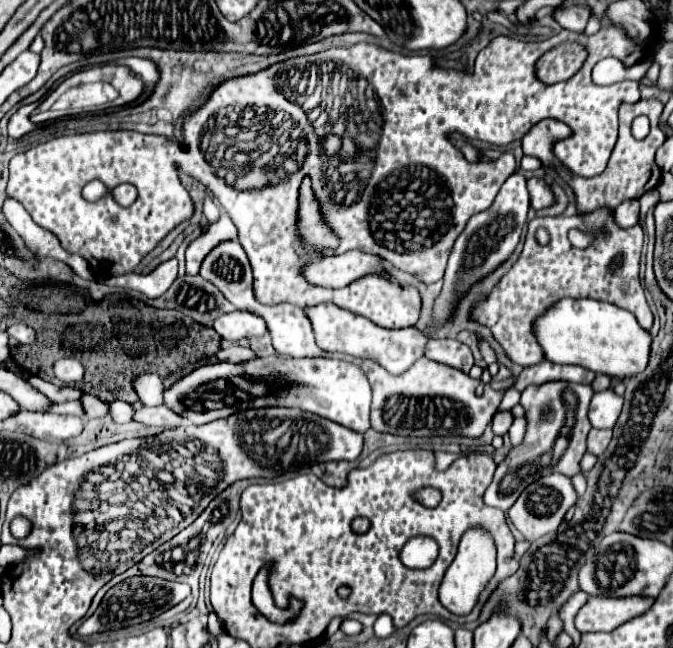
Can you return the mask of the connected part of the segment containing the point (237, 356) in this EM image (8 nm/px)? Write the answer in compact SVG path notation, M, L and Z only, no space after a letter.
M229 346L229 348L221 348L215 358L219 362L241 362L241 360L251 360L255 354L251 348L247 346Z

